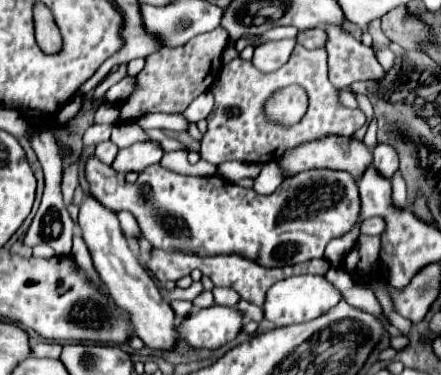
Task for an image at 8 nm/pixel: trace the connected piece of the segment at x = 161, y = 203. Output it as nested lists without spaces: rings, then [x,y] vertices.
[[[95,154],[87,158],[85,162],[85,178],[89,182],[89,194],[101,202],[105,208],[109,208],[111,212],[121,212],[121,210],[129,210],[135,220],[137,220],[137,226],[141,230],[141,236],[147,238],[151,242],[151,246],[155,248],[161,248],[165,252],[185,252],[185,254],[197,254],[197,256],[217,256],[217,254],[231,254],[231,252],[237,252],[237,254],[243,254],[245,258],[249,260],[255,260],[259,262],[261,266],[265,268],[279,268],[279,266],[293,266],[297,262],[307,262],[311,258],[323,258],[323,250],[327,246],[327,242],[331,238],[337,238],[337,236],[343,236],[345,232],[351,230],[351,226],[357,222],[359,218],[359,190],[357,190],[357,184],[353,180],[353,176],[349,176],[347,172],[333,172],[333,170],[311,170],[311,172],[303,172],[303,174],[297,174],[293,178],[287,178],[281,182],[281,186],[269,194],[269,196],[259,196],[257,192],[249,190],[249,188],[241,188],[241,186],[235,186],[235,184],[229,184],[227,180],[223,178],[217,178],[217,176],[209,176],[209,178],[199,178],[199,176],[183,176],[183,174],[177,174],[173,170],[167,170],[159,164],[153,164],[149,166],[145,172],[139,174],[137,182],[135,184],[127,184],[125,182],[125,176],[123,174],[117,174],[113,172],[111,166],[103,164]]]

